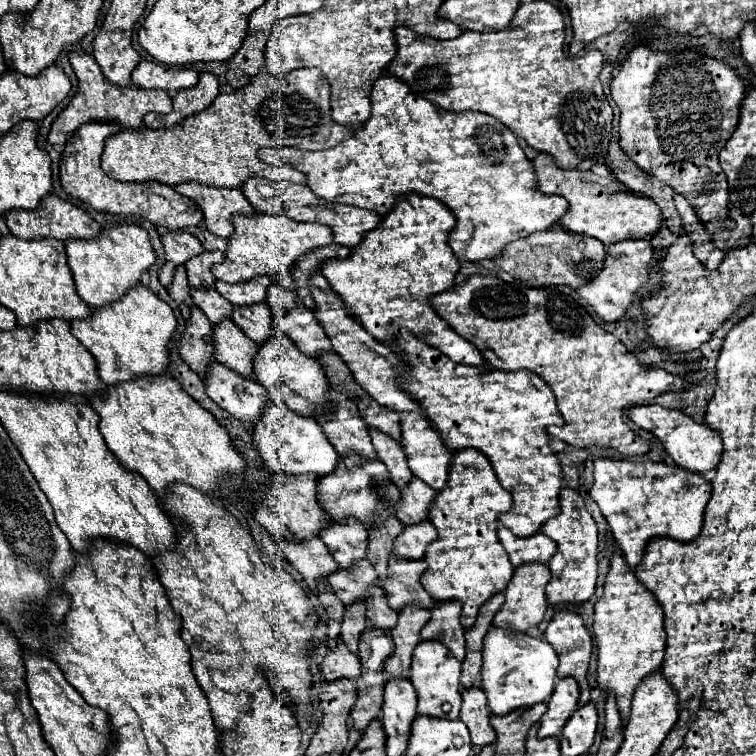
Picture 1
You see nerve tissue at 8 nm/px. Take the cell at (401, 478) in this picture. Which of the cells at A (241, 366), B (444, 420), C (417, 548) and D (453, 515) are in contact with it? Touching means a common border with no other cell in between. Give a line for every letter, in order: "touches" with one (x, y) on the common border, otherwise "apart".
A: apart
B: apart
C: apart
D: apart

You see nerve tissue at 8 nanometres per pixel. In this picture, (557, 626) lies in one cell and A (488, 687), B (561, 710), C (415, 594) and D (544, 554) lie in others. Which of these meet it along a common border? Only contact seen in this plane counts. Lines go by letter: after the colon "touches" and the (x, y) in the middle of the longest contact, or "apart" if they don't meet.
A: touches (556, 655)
B: touches (578, 685)
C: apart
D: apart

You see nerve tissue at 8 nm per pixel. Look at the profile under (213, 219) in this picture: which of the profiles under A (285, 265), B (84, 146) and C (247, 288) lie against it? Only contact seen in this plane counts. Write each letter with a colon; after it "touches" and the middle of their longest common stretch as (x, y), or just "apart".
A: touches (232, 222)
B: touches (193, 200)
C: apart

